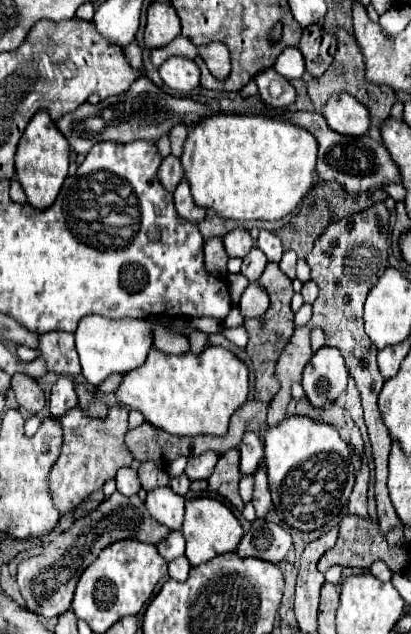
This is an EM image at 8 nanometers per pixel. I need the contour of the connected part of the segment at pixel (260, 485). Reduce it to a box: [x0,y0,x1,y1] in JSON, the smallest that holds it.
[253,467,271,519]

